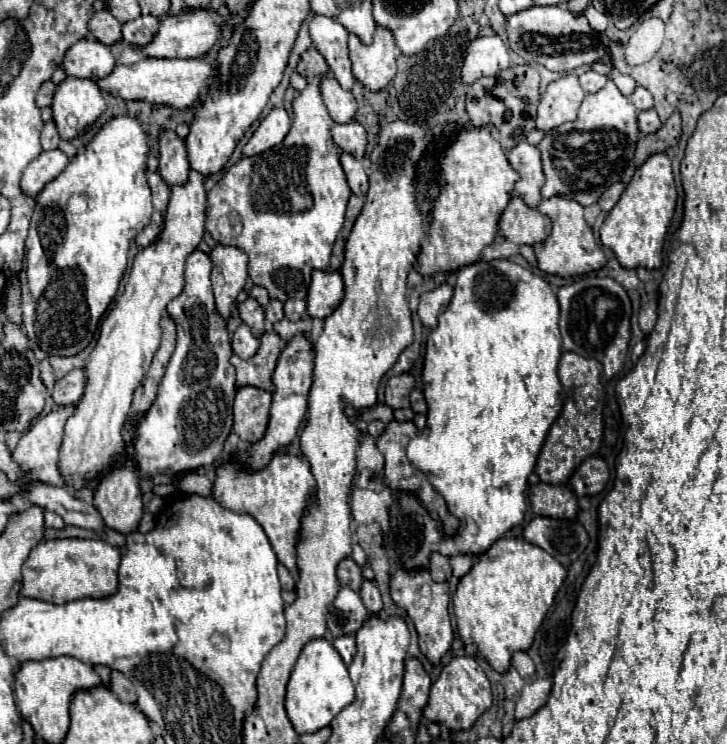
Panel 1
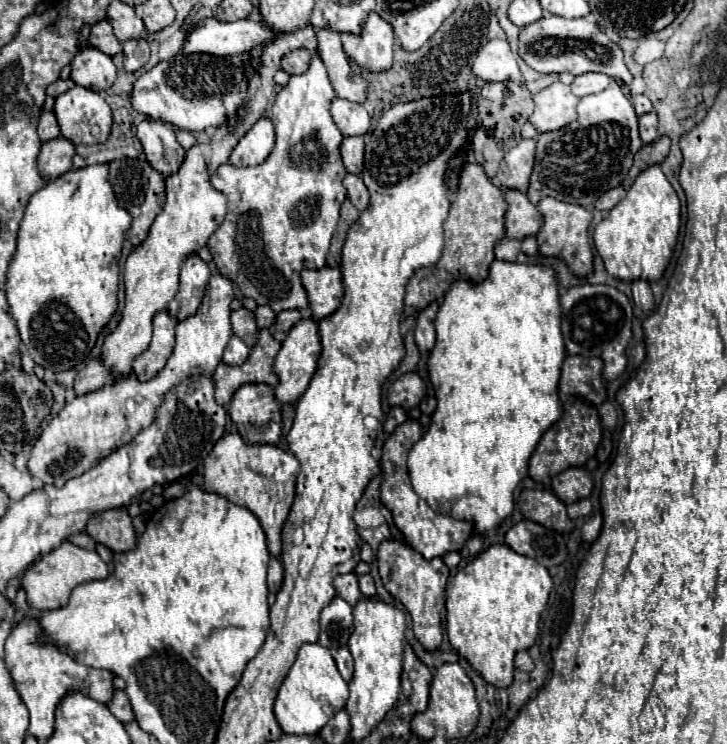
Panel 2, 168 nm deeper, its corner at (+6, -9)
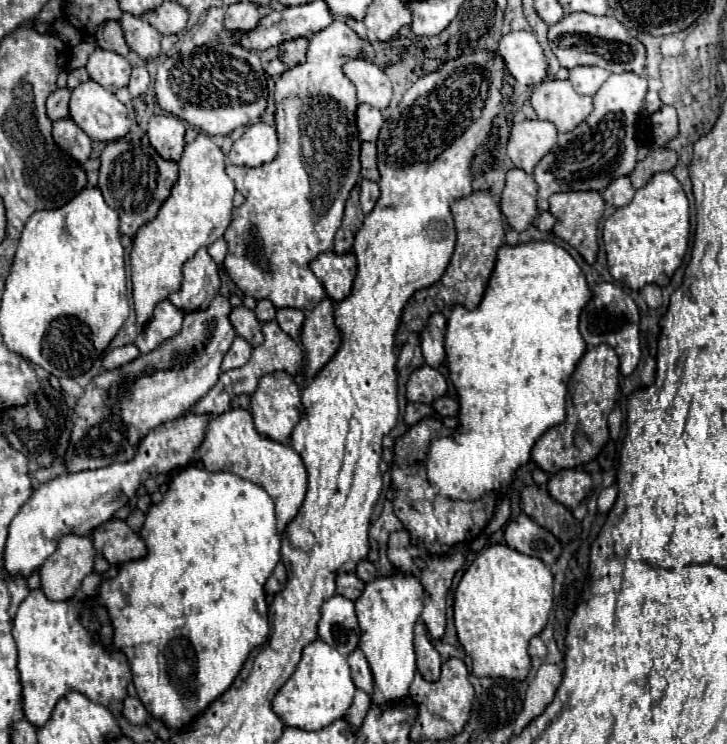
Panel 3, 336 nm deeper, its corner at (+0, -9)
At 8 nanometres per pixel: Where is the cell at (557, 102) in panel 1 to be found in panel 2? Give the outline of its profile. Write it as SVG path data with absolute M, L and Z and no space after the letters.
M555 81L553 85L545 87L543 91L533 95L535 111L529 117L529 123L539 131L557 131L577 119L577 103L579 99L571 93L571 87Z

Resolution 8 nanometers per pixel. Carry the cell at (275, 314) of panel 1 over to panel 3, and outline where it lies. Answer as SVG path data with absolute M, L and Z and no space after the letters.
M261 299L261 301L257 301L257 307L255 307L255 315L257 315L257 319L261 321L261 323L265 323L265 321L273 321L275 319L275 305L271 305L271 301L267 301L267 299Z

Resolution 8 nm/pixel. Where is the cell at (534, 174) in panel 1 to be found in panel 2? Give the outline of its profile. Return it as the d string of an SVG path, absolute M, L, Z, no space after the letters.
M521 139L501 161L501 167L497 171L501 187L527 193L533 161L535 161L535 141Z

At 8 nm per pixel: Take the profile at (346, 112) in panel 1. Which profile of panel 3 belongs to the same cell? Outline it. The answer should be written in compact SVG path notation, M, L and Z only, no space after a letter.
M361 103L357 109L357 127L361 141L377 141L377 135L383 125L383 115L379 109Z

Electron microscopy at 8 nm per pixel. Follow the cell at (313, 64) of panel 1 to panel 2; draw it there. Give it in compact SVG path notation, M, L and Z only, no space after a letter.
M295 49L281 59L281 67L289 75L301 75L305 73L305 69L309 69L309 61L311 61L311 53L307 49Z

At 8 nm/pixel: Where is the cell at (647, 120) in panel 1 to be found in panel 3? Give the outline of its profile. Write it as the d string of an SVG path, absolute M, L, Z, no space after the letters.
M663 105L659 111L651 115L651 125L653 125L653 139L659 147L665 147L679 133L677 113L669 105Z

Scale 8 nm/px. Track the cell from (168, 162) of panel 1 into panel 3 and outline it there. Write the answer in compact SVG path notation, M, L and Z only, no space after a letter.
M153 115L149 119L147 135L151 145L163 159L179 161L185 147L185 125L175 115Z

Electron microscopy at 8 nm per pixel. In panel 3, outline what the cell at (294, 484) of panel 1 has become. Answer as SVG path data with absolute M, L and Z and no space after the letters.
M237 407L223 415L213 417L205 427L205 437L199 447L199 457L209 471L231 471L243 479L249 479L261 485L275 501L277 511L277 529L279 533L299 511L305 491L307 491L307 469L301 457L293 451L291 445L283 445L261 435L253 425L251 411Z

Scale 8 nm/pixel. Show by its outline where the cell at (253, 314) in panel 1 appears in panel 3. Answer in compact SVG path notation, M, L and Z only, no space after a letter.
M243 305L241 307L233 307L229 319L231 319L231 325L235 327L235 333L239 337L243 337L249 345L257 347L257 345L263 343L261 323L259 323L259 319L255 317L255 313L251 309L247 309Z

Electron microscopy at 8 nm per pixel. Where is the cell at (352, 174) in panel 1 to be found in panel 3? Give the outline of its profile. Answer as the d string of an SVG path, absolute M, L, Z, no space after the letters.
M363 179L359 185L361 185L361 209L363 209L363 213L371 213L373 205L377 203L379 193L381 193L379 185L375 181L367 181L367 179Z

